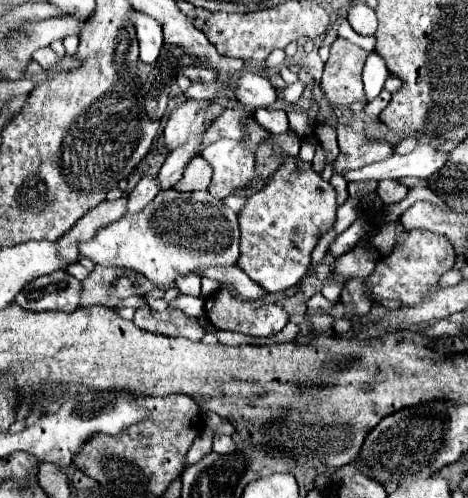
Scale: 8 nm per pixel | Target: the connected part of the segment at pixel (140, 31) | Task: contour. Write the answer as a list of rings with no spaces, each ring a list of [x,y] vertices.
[[[132,10],[130,12],[130,22],[136,28],[136,36],[138,36],[138,44],[140,44],[140,60],[152,64],[162,48],[162,30],[160,24],[154,22],[154,18],[148,18],[142,12]]]

